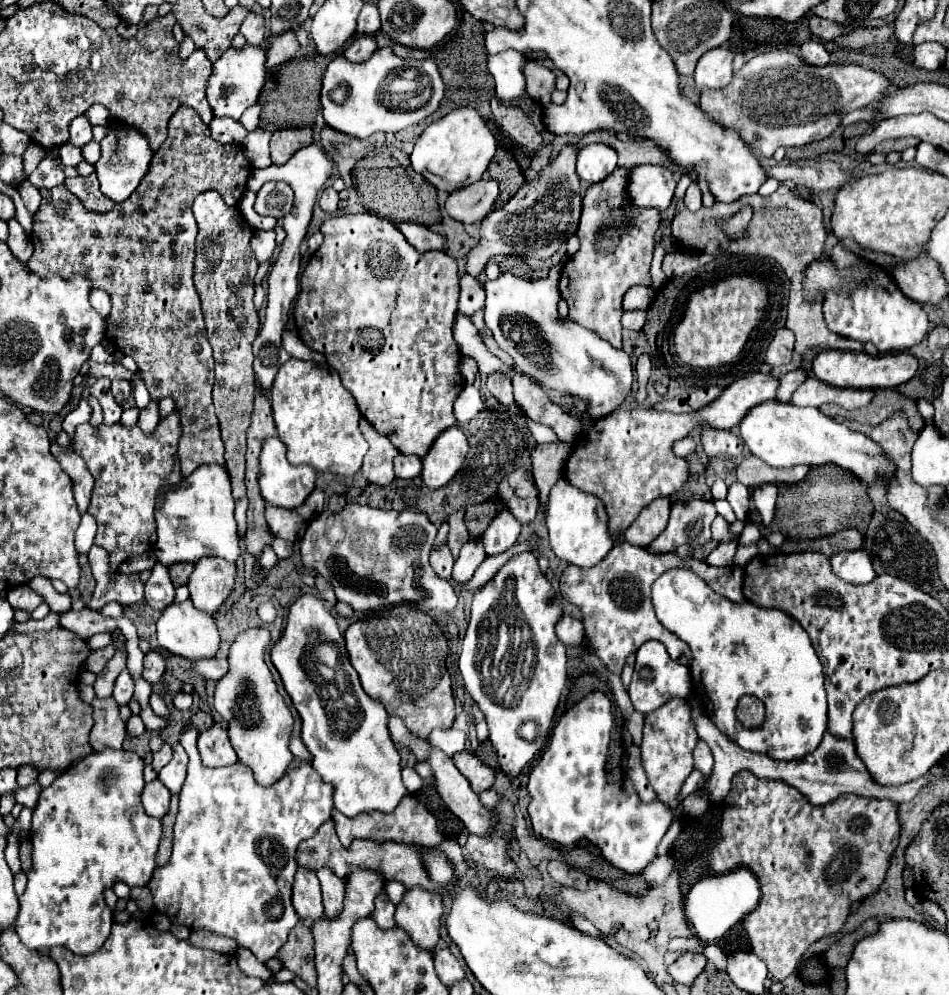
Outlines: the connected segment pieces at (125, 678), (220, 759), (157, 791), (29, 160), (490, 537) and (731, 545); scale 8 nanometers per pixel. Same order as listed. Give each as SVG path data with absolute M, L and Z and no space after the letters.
M129 670L121 672L117 682L115 682L115 690L113 690L113 698L119 706L127 706L129 700L133 698L133 688L135 688L135 680L131 676Z
M213 726L207 732L199 734L197 738L197 748L203 760L203 766L207 768L223 768L229 766L233 762L237 762L237 756L233 752L233 746L229 744L229 736L225 732L225 728L221 726Z
M153 780L149 784L145 784L145 790L143 790L143 808L149 816L155 816L155 818L163 818L167 808L169 808L169 798L171 798L171 792L159 782L159 780Z
M31 142L29 148L27 148L25 154L23 154L23 160L25 160L25 172L31 174L43 158L45 158L45 148L41 148L39 144L33 144L33 142Z
M503 508L489 524L489 528L485 530L485 534L481 536L481 542L485 546L485 552L491 554L499 554L505 552L509 546L515 544L517 536L521 532L521 522L511 516L511 512L507 508Z
M737 540L719 544L719 546L705 558L705 562L707 562L709 566L731 566L731 564L733 564L733 556L735 556L735 552L737 552L737 546L739 546Z

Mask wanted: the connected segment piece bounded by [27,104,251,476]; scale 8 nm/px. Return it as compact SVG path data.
M181 106L173 118L169 120L169 136L167 140L161 144L161 148L153 154L153 160L151 160L151 168L149 168L149 176L145 176L145 180L141 182L141 188L137 188L137 192L133 192L133 196L129 196L129 200L121 202L121 204L115 204L115 208L111 212L105 212L105 214L99 214L99 212L89 212L81 200L77 196L73 196L65 186L57 186L53 190L45 190L41 192L41 206L37 210L37 216L33 216L33 234L31 234L31 240L33 240L33 256L29 258L27 262L27 268L33 270L35 274L39 274L41 278L47 278L49 274L57 274L61 278L71 278L75 274L81 274L85 276L91 284L95 284L97 288L105 290L111 298L111 312L105 320L107 324L107 332L105 332L105 338L107 342L123 352L125 356L131 356L141 372L141 378L145 382L145 386L149 388L149 396L151 400L159 402L163 398L173 398L175 400L175 410L179 412L179 418L181 418L181 438L179 438L179 462L181 462L181 472L183 476L189 476L197 466L201 464L219 464L219 466L225 466L225 448L223 448L223 442L221 442L221 436L219 436L219 422L217 422L217 416L215 416L215 410L213 410L213 402L211 402L211 388L213 388L213 378L215 378L215 362L213 362L213 356L211 356L211 344L207 340L207 334L205 334L205 322L203 322L203 314L201 314L201 300L199 300L199 294L193 286L193 256L195 256L195 238L197 238L197 222L195 222L195 216L191 212L191 206L193 206L193 200L195 196L199 196L201 192L205 190L217 190L221 194L221 198L225 200L225 204L229 206L235 206L241 196L245 194L247 190L247 178L249 178L249 162L245 160L243 156L243 150L241 146L225 146L225 144L217 144L213 138L211 138L211 132L209 132L209 126L203 124L203 120L197 116L197 112L193 112L193 108L189 106Z

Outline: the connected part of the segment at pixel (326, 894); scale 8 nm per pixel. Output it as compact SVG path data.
M319 868L317 878L321 882L321 892L323 892L323 906L325 906L325 916L335 918L339 916L343 908L343 896L345 896L345 882L337 876L333 876L333 870L329 868Z

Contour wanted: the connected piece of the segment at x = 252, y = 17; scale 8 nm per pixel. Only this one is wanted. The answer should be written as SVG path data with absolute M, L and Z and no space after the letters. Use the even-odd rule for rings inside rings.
M251 10L247 14L247 18L243 20L243 24L241 24L241 34L245 36L245 40L249 44L261 44L263 38L265 38L265 32L267 32L267 28L265 28L263 14Z

